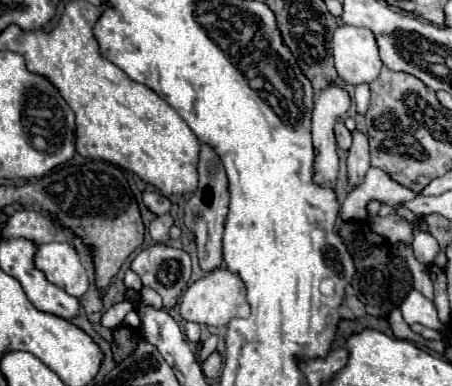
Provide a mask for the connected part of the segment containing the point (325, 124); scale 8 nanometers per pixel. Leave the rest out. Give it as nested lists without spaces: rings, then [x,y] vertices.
[[[328,86],[318,92],[312,112],[312,142],[314,142],[314,182],[318,186],[336,186],[338,154],[334,124],[336,118],[350,108],[350,96],[338,86]]]

